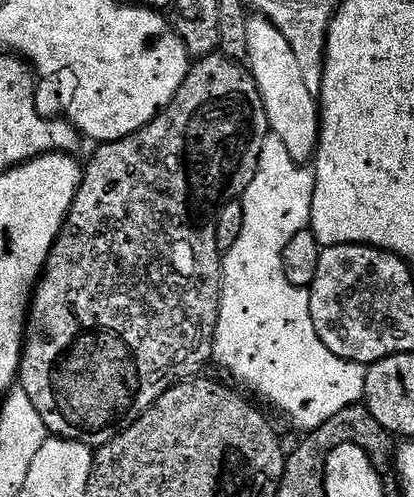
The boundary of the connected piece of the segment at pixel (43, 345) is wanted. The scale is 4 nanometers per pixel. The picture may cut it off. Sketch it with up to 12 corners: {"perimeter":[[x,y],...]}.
{"perimeter":[[191,63],[95,147],[18,386],[104,446],[213,361],[216,217],[269,133]]}

